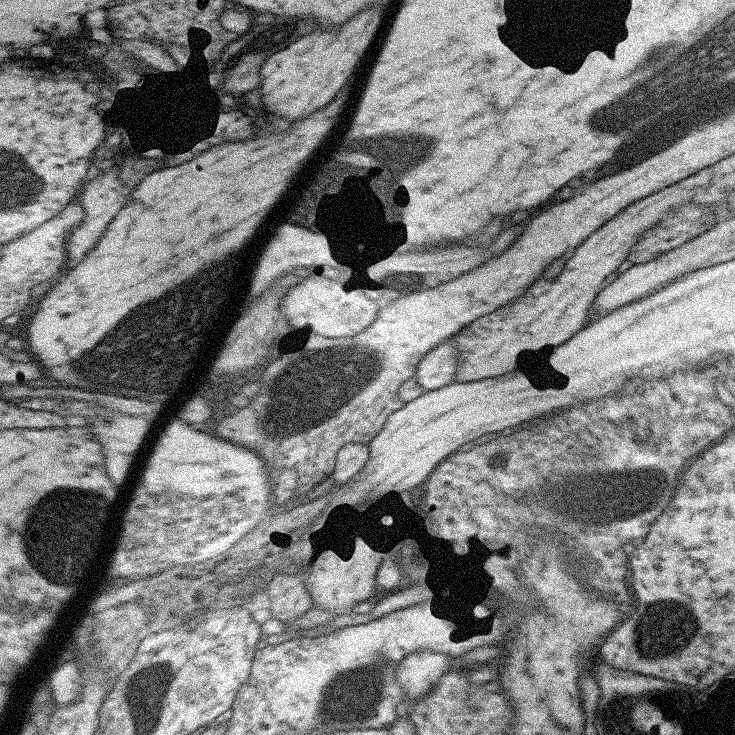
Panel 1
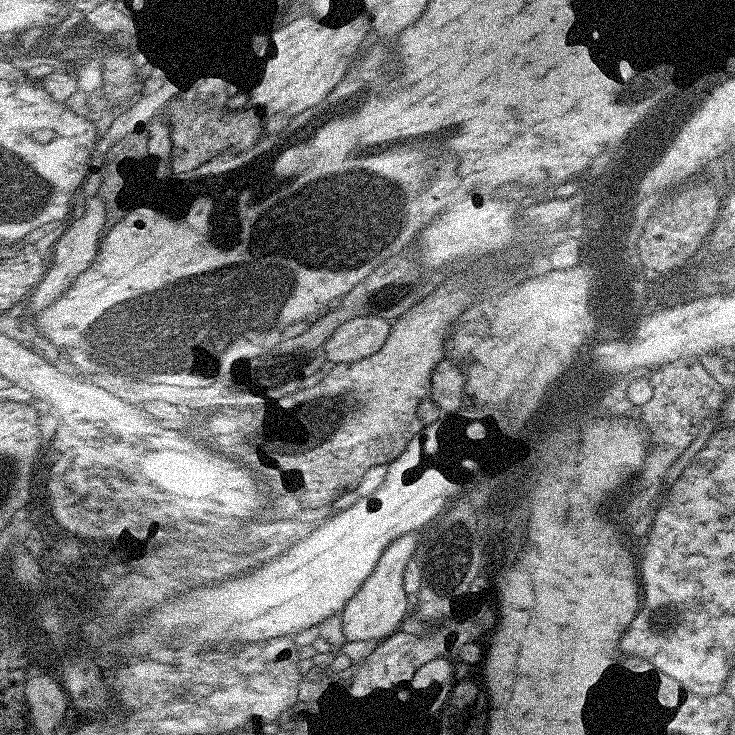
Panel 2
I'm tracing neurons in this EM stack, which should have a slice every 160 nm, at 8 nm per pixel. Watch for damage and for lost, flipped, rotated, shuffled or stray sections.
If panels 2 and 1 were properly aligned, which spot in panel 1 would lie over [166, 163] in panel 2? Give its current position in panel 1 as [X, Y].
[165, 160]

